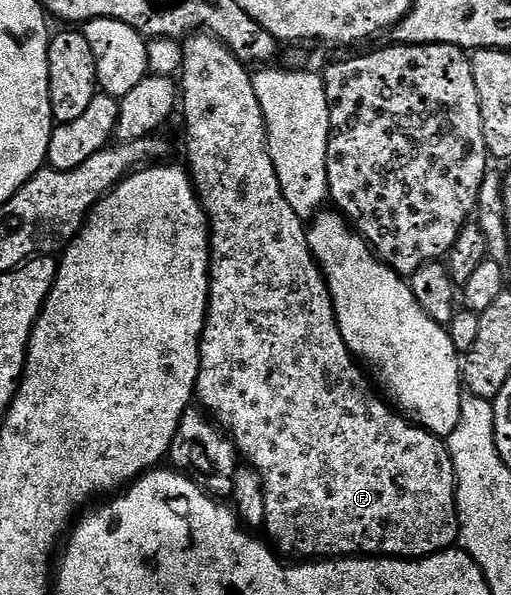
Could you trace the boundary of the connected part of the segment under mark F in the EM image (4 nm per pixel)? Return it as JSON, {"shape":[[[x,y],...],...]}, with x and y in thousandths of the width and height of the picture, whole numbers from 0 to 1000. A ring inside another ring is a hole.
{"shape":[[[376,55],[354,71],[354,77],[352,190],[356,183],[356,197],[364,202],[362,276],[368,279],[372,303],[380,306],[380,323],[387,326],[387,336],[411,375],[411,513],[403,519],[403,548],[395,558],[384,667],[393,686],[448,728],[479,780],[493,783],[513,802],[519,901],[546,931],[562,938],[575,936],[568,939],[659,939],[703,933],[824,939],[883,921],[896,908],[896,837],[888,813],[888,780],[875,743],[863,734],[851,734],[826,716],[804,711],[785,692],[765,686],[746,666],[740,669],[732,662],[734,649],[724,649],[714,630],[699,620],[703,615],[697,602],[665,563],[654,511],[646,508],[646,484],[638,481],[638,467],[630,464],[599,400],[601,380],[593,366],[583,365],[571,348],[564,348],[564,334],[556,334],[548,321],[548,301],[540,301],[540,281],[532,274],[521,239],[517,187],[509,187],[509,166],[501,166],[491,118],[411,55]]]}

